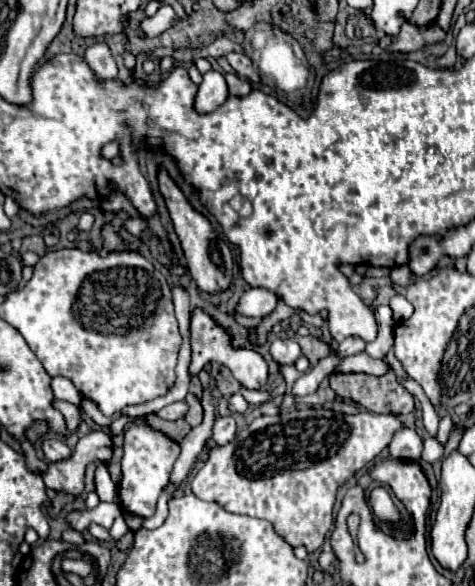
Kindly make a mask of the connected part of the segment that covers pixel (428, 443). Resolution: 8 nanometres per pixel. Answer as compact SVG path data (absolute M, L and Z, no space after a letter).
M428 436L428 438L424 440L422 460L426 460L426 462L434 464L434 462L442 460L442 456L444 456L444 446L438 442L438 438L434 438L434 436Z

